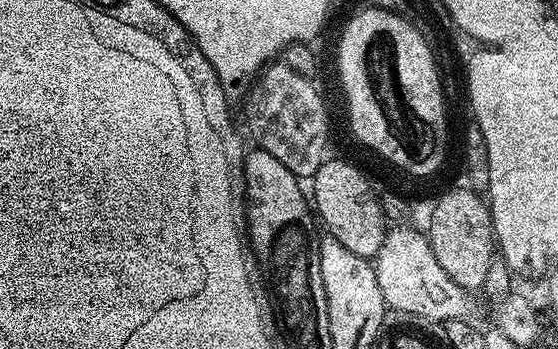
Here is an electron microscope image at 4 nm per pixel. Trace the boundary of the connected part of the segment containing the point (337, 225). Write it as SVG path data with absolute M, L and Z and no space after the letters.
M324 160L323 166L315 172L313 178L313 184L315 184L315 197L313 193L314 212L317 214L322 228L333 239L337 239L337 243L342 243L344 247L349 247L349 251L353 251L353 255L361 255L368 259L374 258L375 254L379 252L381 243L387 238L387 230L389 228L389 222L384 217L382 208L379 205L376 190L371 190L371 185L367 182L366 175L357 166L350 165L347 161L331 160Z

